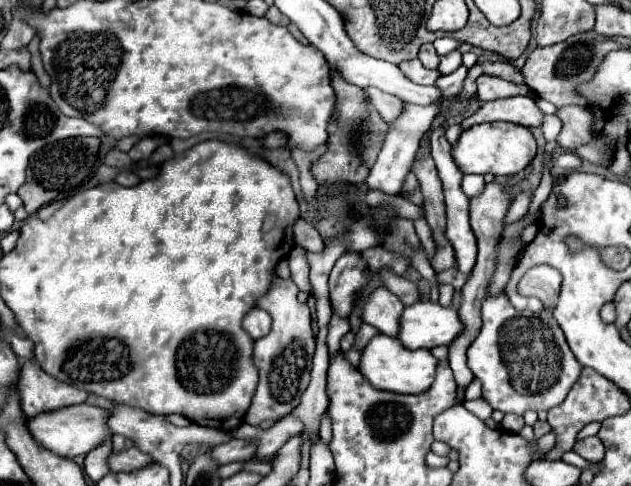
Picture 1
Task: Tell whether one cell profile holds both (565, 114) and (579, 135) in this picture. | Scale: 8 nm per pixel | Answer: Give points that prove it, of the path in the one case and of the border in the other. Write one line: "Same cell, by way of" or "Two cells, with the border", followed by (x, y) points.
Same cell, by way of (573, 123)

